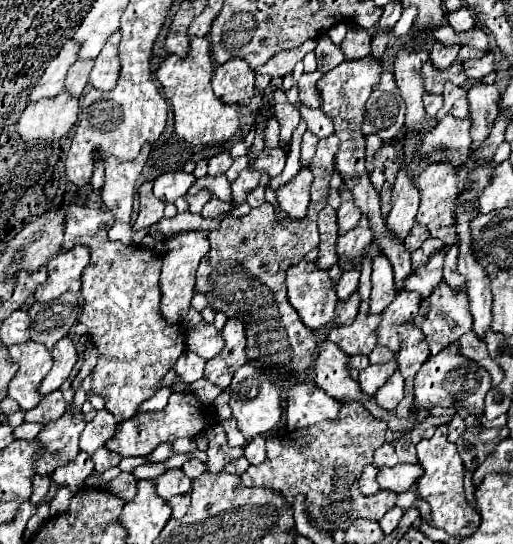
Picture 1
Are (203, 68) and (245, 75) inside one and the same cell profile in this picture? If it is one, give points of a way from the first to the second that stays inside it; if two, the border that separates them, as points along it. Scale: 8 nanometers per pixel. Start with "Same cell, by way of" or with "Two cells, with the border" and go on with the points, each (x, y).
Two cells, with the border (217, 66), (216, 70), (214, 71), (211, 82), (213, 92), (216, 94), (217, 98), (221, 99), (221, 102), (240, 105)

